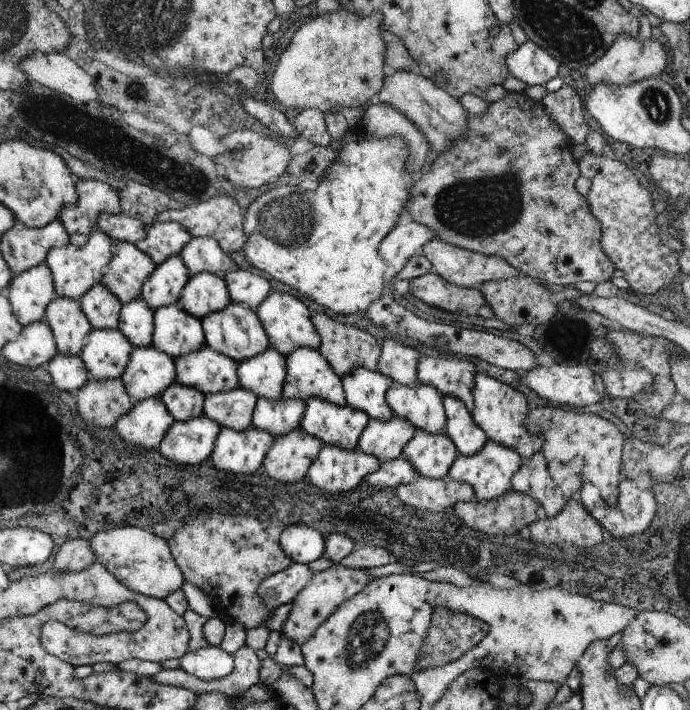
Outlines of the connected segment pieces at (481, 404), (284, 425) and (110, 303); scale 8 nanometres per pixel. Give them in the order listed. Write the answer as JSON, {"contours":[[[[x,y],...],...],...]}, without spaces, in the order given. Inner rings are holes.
{"contours":[[[[477,372],[473,399],[472,416],[474,422],[482,428],[490,441],[514,449],[514,452],[517,452],[523,460],[528,460],[536,453],[541,452],[542,438],[538,438],[538,435],[532,435],[525,425],[525,418],[530,412],[530,407],[527,398],[520,391],[496,380],[494,377]]],[[[257,398],[252,426],[268,432],[274,438],[283,437],[300,428],[304,411],[305,402],[298,399],[270,401]]],[[[102,282],[95,284],[84,296],[81,307],[94,329],[119,329],[121,302]]]]}

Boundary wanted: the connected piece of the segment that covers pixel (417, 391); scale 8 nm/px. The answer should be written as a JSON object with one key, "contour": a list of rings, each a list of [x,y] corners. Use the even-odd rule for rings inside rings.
{"contour":[[[393,383],[386,393],[394,415],[433,435],[444,432],[447,416],[443,397],[437,388],[420,383],[416,387]]]}

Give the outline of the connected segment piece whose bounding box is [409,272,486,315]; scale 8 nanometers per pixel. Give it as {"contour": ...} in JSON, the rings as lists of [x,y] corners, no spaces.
{"contour":[[[434,272],[410,280],[412,296],[420,298],[428,306],[435,306],[456,314],[477,314],[480,306],[486,304],[480,288],[459,287],[449,283]]]}

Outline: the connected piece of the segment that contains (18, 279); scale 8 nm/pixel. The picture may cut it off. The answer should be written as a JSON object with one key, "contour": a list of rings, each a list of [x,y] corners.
{"contour":[[[44,262],[30,270],[24,271],[18,276],[14,275],[6,293],[12,302],[13,312],[22,327],[44,320],[49,304],[57,298],[57,289],[53,285],[52,269]]]}

